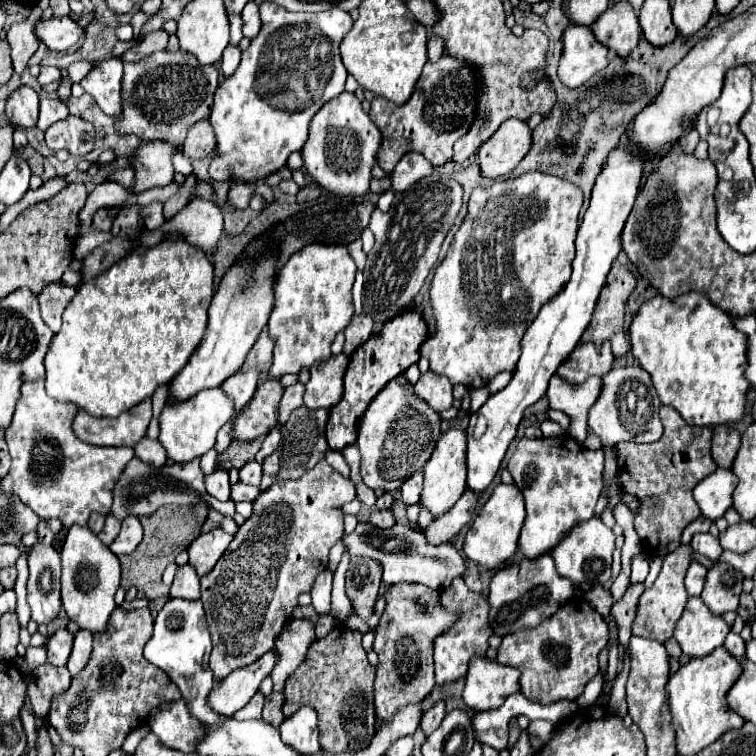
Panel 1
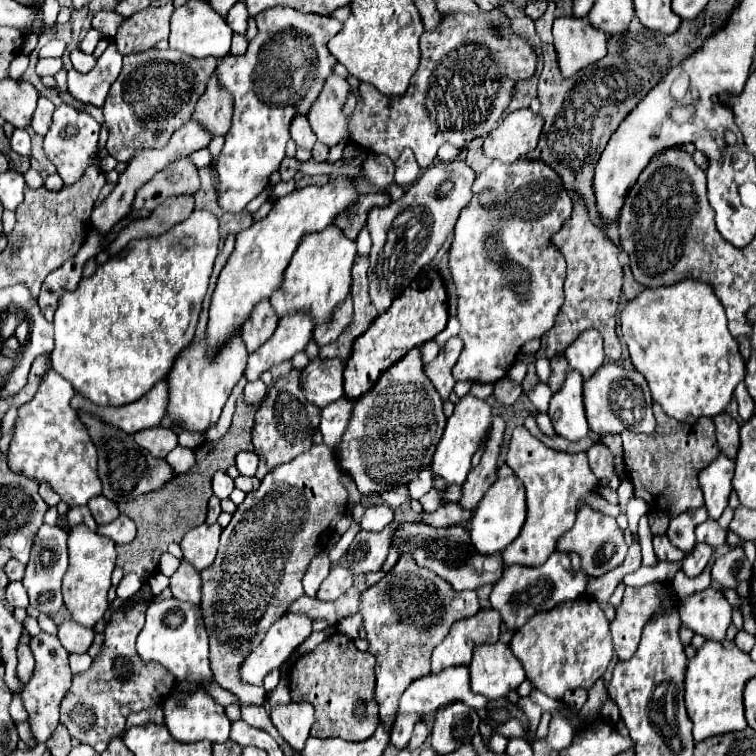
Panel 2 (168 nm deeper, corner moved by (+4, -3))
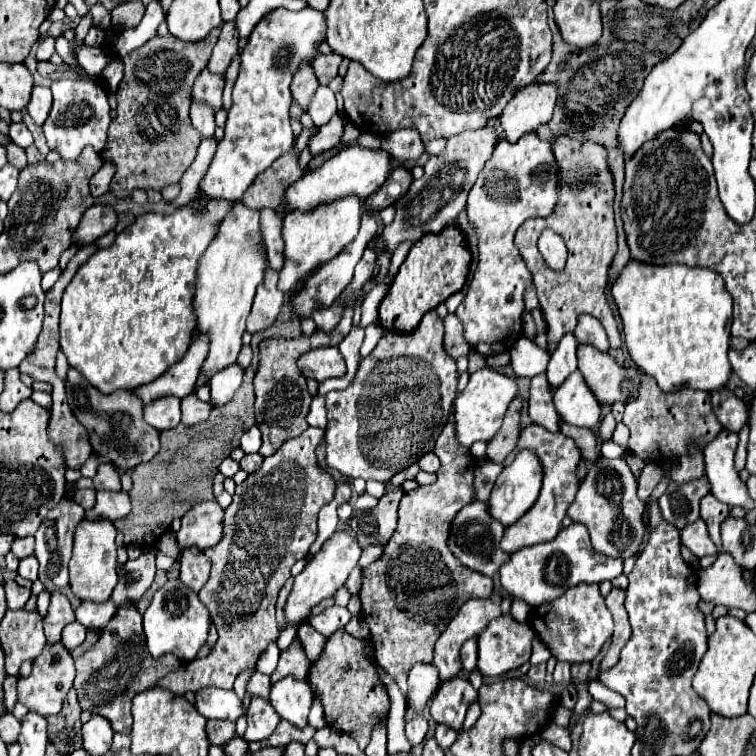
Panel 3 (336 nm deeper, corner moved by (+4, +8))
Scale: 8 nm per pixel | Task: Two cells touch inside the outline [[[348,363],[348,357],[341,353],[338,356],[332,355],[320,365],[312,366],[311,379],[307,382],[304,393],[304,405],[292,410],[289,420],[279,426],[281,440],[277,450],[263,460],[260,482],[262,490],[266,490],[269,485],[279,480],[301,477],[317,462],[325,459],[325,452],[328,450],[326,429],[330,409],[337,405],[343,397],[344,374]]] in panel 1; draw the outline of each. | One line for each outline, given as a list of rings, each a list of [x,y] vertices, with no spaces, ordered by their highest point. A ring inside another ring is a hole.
[[[341,355],[328,358],[310,369],[311,379],[306,384],[304,406],[312,410],[331,409],[337,405],[344,393],[344,374],[349,359]]]
[[[304,405],[290,412],[289,420],[279,426],[281,440],[277,450],[263,460],[260,482],[262,490],[266,490],[269,485],[279,480],[301,477],[305,475],[307,470],[313,468],[317,462],[325,459],[325,452],[328,450],[326,429],[329,416],[330,409],[319,408],[318,410],[312,410]]]

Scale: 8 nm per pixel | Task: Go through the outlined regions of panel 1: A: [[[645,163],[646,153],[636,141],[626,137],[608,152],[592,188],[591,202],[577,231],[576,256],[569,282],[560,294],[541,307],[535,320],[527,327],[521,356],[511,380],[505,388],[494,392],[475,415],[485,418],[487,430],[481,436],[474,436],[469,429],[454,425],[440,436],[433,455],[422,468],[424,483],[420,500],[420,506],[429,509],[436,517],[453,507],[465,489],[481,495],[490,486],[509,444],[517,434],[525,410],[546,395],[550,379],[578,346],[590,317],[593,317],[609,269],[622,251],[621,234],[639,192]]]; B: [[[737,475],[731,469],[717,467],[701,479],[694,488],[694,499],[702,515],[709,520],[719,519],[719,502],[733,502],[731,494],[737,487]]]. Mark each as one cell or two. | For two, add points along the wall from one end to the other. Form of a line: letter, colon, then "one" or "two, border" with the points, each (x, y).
A: two, border (470, 431), (467, 434), (465, 455), (466, 488)
B: one

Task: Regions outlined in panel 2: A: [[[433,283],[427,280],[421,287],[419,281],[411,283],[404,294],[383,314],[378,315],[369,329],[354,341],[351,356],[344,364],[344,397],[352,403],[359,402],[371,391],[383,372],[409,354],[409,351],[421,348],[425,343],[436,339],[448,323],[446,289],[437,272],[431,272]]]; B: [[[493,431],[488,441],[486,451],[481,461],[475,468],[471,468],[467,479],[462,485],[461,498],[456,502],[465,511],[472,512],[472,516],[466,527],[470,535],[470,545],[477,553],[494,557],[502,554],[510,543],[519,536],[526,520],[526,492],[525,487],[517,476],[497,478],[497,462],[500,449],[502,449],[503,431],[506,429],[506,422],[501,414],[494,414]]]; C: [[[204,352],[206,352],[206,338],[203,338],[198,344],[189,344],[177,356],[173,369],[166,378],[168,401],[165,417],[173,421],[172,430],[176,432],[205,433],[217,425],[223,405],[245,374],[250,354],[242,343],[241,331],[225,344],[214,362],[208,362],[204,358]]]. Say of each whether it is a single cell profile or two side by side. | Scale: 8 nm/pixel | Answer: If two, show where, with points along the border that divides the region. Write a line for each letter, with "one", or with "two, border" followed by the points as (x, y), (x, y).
A: one
B: two, border (497, 478), (484, 492), (473, 512)
C: one

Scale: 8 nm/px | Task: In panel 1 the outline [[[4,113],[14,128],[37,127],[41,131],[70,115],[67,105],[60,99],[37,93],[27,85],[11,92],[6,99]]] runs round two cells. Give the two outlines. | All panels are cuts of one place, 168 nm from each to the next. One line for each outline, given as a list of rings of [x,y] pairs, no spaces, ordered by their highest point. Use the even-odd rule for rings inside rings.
[[[21,85],[17,90],[13,90],[5,103],[4,113],[8,123],[14,128],[36,127],[41,95],[27,85]]]
[[[41,95],[39,117],[36,127],[41,131],[45,131],[59,120],[64,120],[70,115],[67,105],[55,97]]]

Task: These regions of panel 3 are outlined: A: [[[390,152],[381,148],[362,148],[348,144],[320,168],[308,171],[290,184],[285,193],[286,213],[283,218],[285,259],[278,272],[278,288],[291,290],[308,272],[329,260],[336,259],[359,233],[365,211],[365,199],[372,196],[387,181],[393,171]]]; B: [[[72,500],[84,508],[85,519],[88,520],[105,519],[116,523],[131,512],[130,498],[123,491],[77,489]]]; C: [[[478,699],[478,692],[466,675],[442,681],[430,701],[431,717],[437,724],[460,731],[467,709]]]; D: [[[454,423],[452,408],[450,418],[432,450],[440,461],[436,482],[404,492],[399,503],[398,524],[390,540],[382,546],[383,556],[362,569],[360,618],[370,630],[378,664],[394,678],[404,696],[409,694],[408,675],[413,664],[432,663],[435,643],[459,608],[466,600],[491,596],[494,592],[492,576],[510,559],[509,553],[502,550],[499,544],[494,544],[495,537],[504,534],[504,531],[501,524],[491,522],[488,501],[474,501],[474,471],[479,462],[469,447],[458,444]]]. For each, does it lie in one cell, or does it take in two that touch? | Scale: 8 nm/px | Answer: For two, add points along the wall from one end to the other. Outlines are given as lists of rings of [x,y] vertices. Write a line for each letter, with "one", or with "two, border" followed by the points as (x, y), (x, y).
A: two, border (364, 200), (359, 195), (350, 194), (323, 202), (311, 210), (287, 212)
B: two, border (96, 491), (92, 506), (84, 511)
C: one
D: two, border (473, 500), (465, 505), (452, 519), (448, 538), (449, 550), (467, 567), (491, 577)

